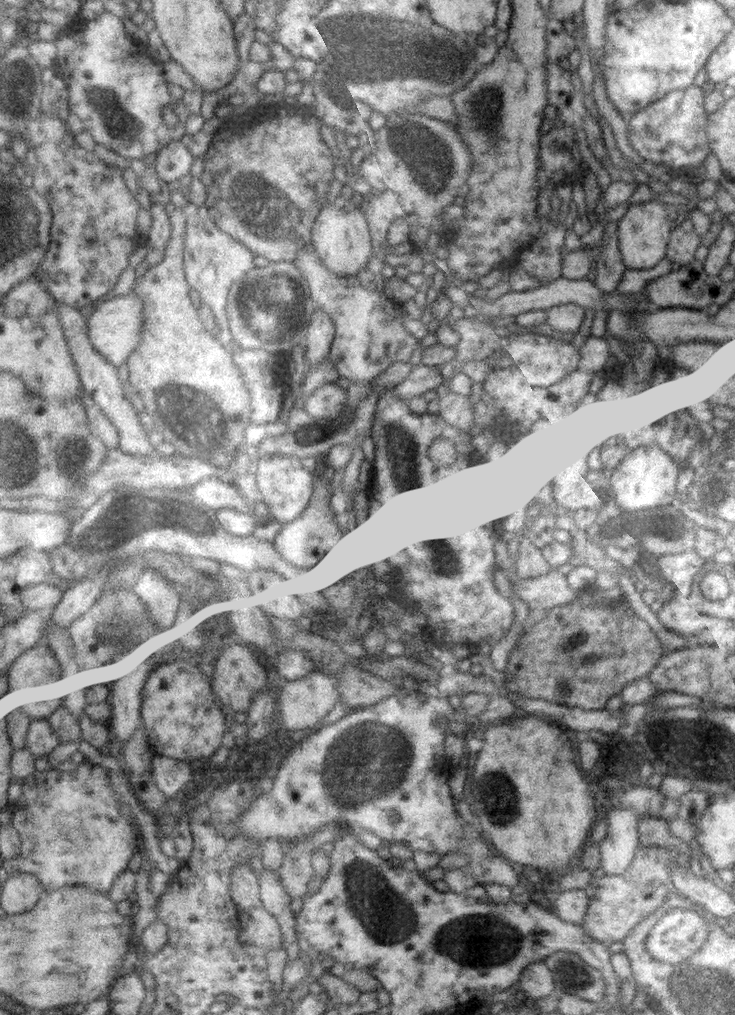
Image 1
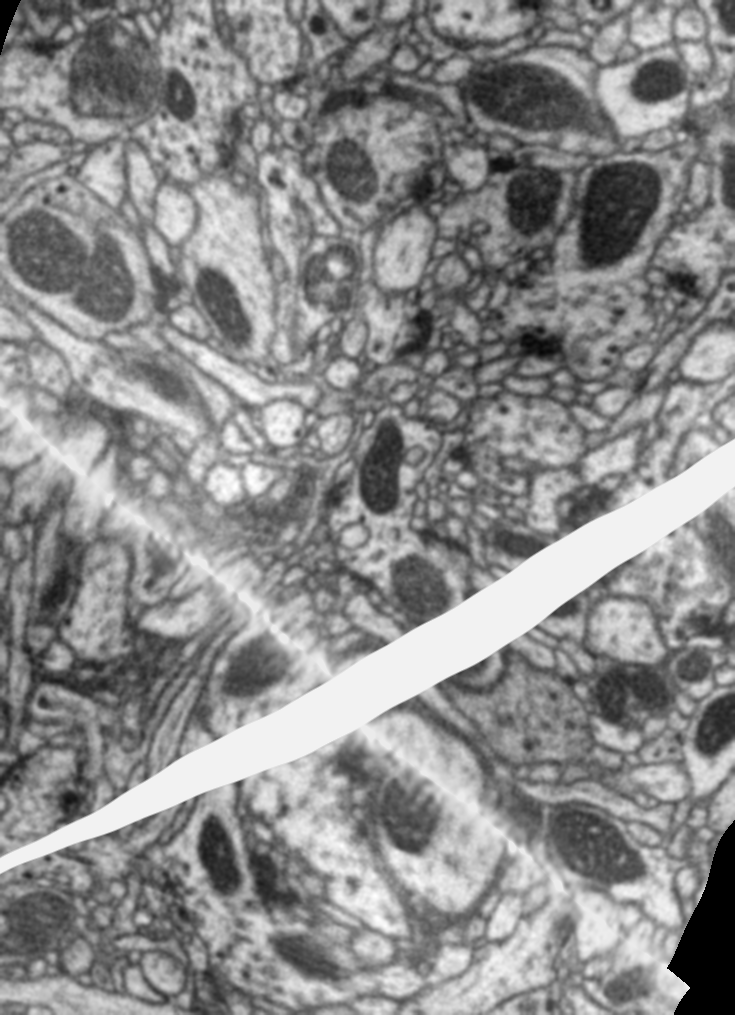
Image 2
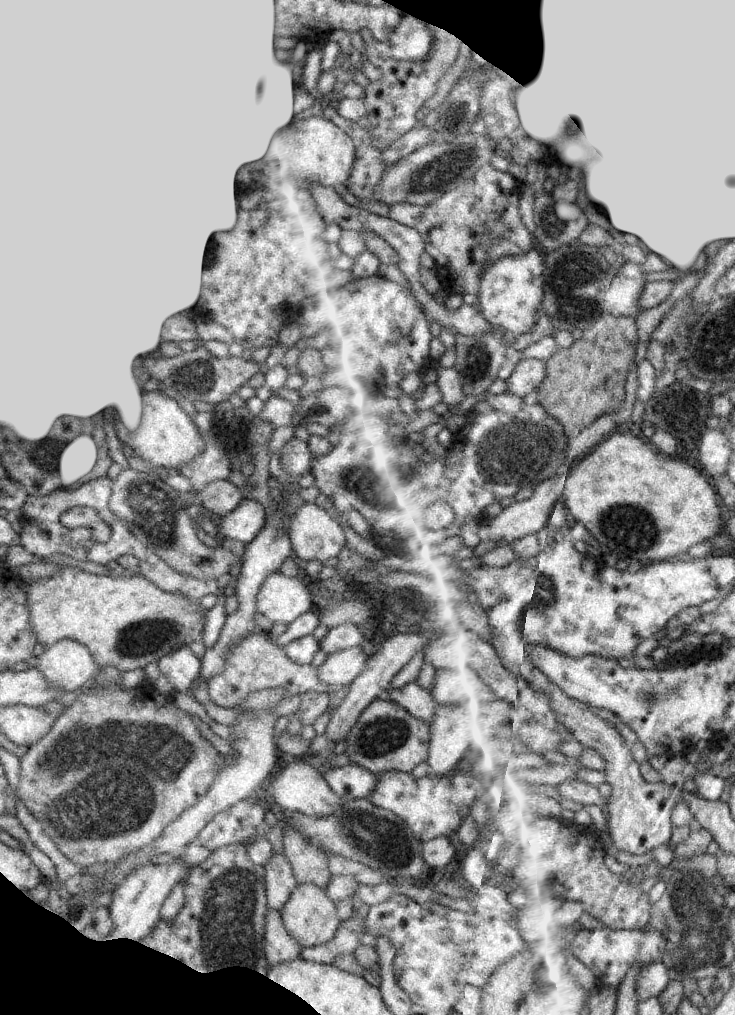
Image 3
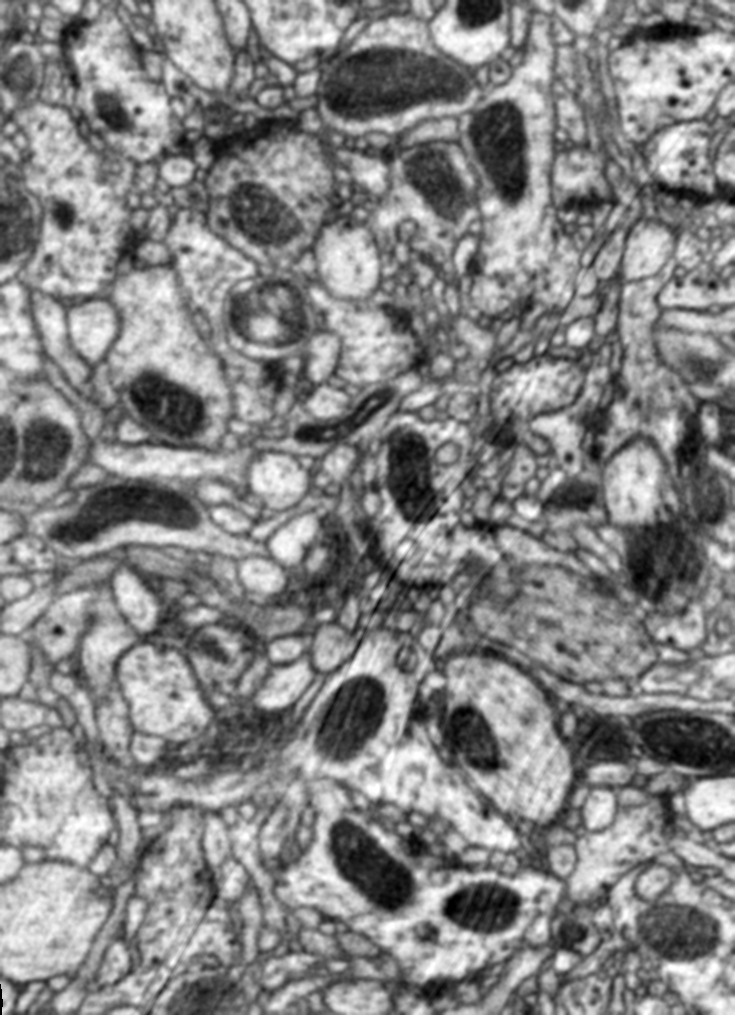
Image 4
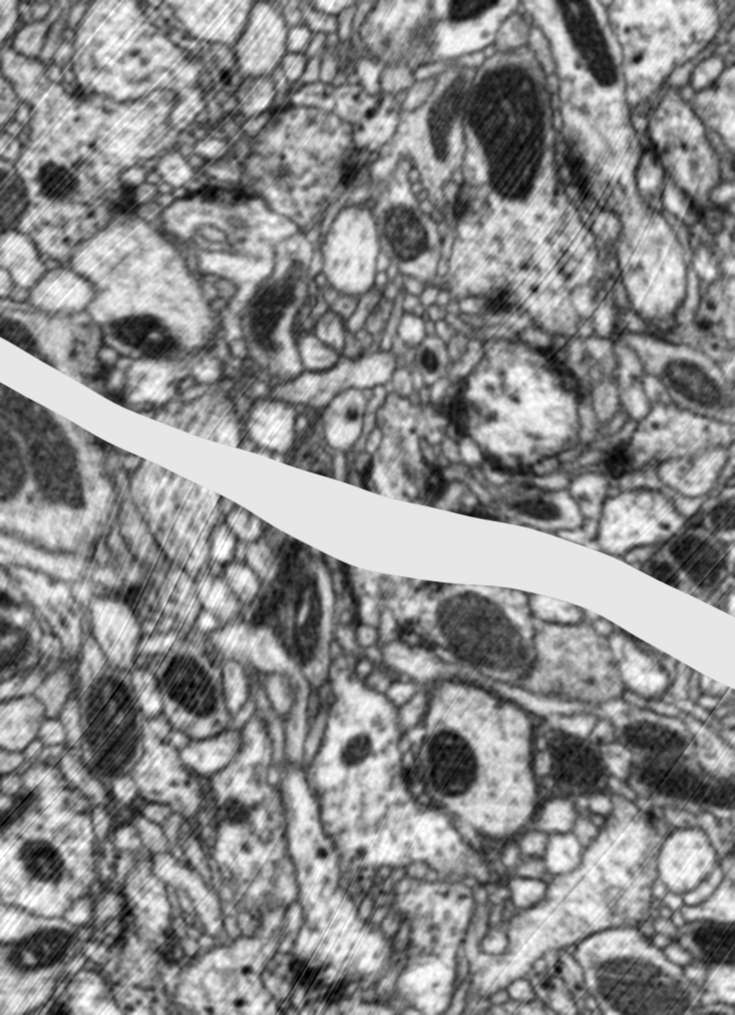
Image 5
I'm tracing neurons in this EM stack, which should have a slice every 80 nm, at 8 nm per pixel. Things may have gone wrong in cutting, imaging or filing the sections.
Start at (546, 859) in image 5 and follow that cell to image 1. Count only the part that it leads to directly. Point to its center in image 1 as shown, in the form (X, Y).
(616, 853)

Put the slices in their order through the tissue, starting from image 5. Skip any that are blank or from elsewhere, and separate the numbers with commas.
5, 3, 2, 4, 1

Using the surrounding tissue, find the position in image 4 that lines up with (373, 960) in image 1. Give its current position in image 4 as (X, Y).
(371, 926)

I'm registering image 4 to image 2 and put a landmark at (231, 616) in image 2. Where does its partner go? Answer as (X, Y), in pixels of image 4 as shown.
(311, 680)

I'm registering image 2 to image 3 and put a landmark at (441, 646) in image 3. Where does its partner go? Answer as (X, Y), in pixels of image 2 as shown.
(240, 561)

